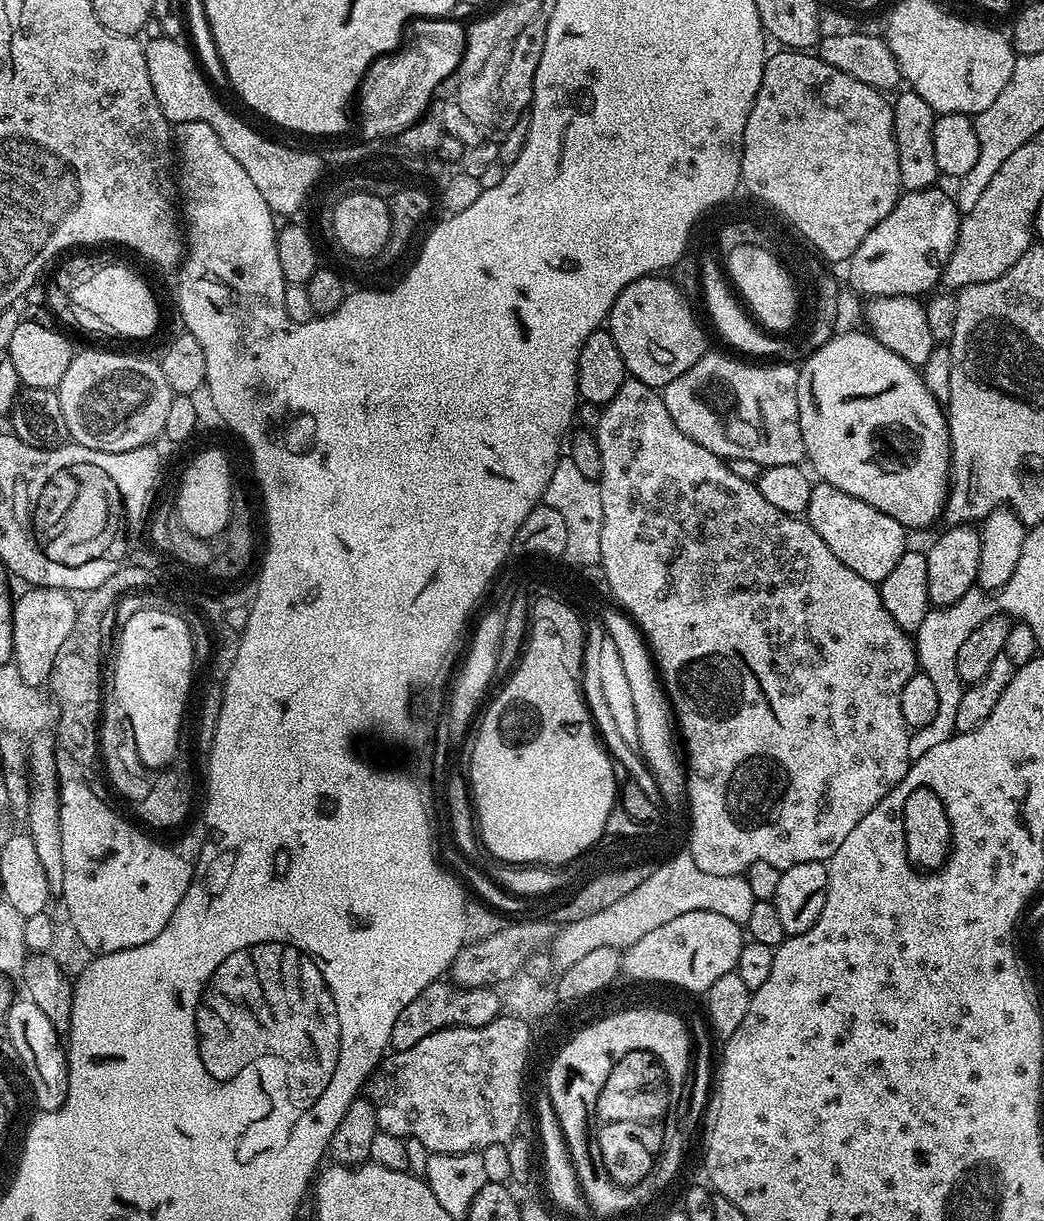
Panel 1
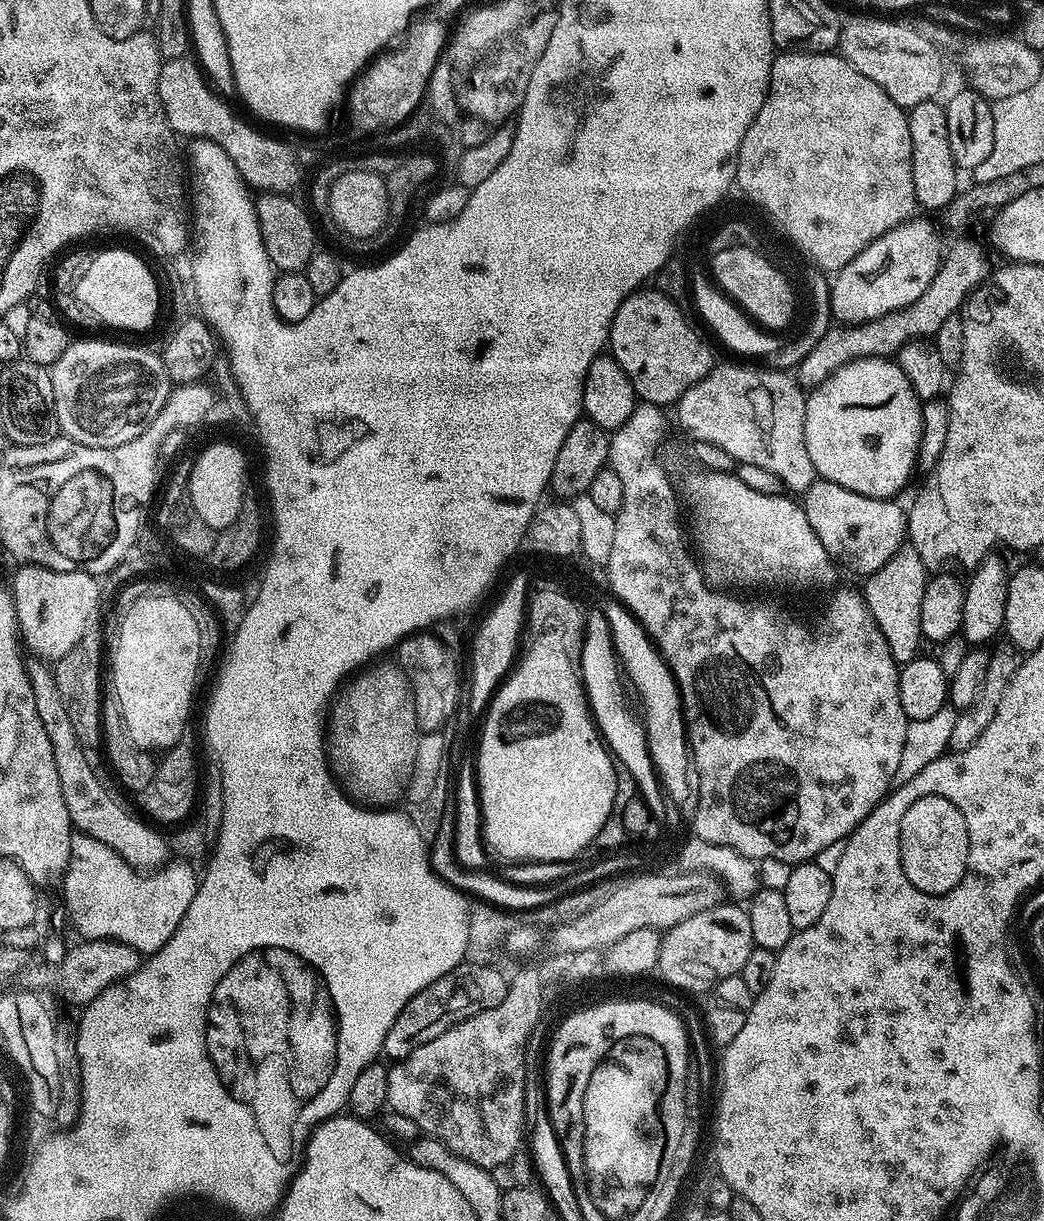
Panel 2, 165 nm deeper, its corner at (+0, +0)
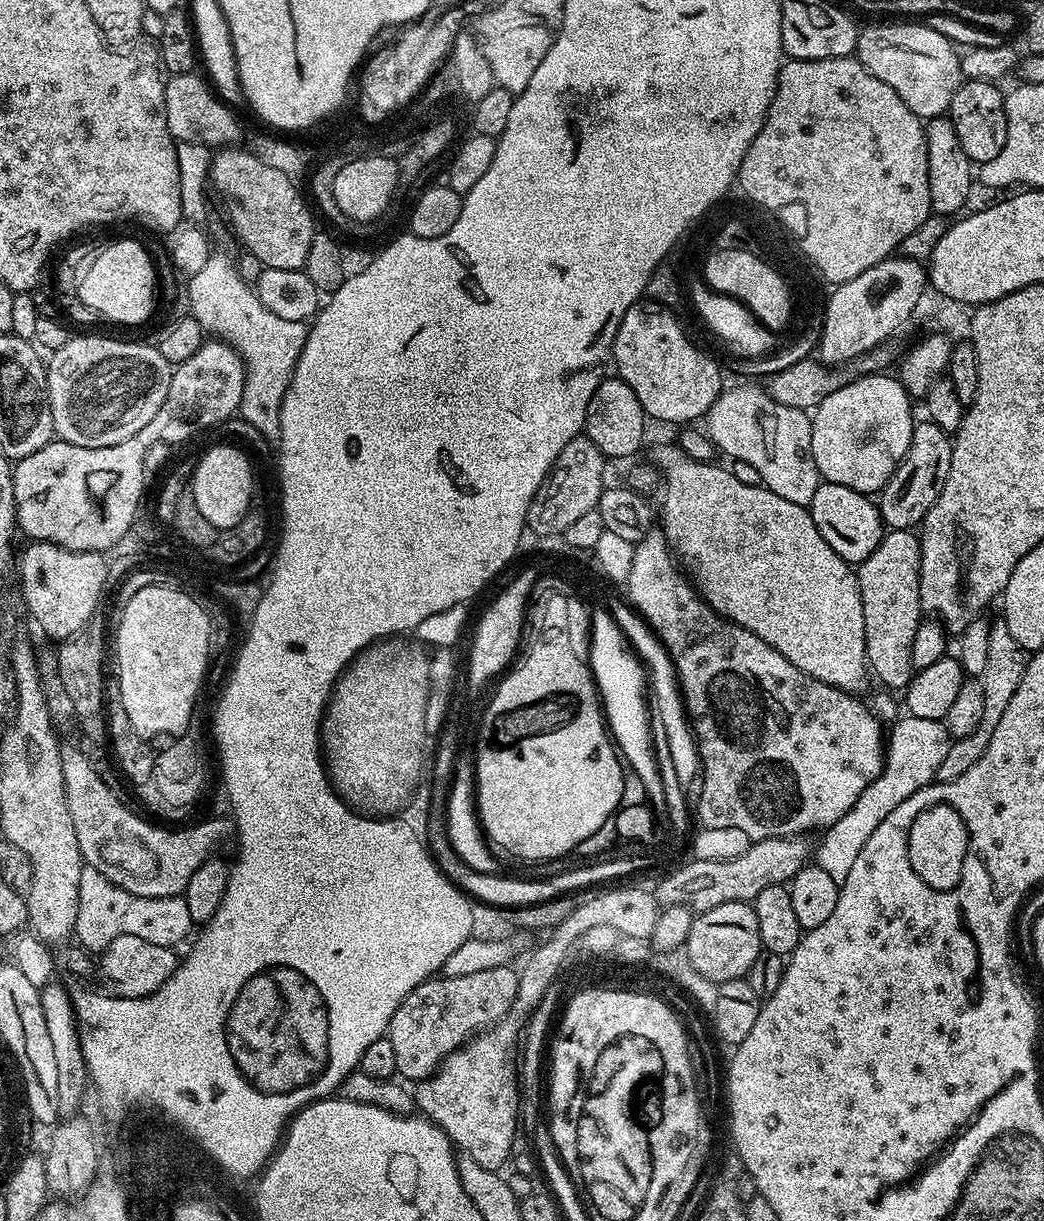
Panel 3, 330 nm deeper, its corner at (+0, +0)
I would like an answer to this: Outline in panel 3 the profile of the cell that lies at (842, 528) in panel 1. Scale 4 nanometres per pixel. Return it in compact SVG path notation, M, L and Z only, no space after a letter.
M821 482L818 490L814 490L814 498L810 505L810 511L814 518L814 526L818 526L818 534L830 542L830 550L838 554L853 566L859 566L878 546L886 531L886 525L880 518L879 507L872 504L867 495L855 492L846 486L838 486Z

